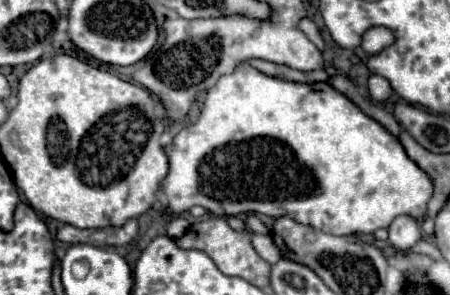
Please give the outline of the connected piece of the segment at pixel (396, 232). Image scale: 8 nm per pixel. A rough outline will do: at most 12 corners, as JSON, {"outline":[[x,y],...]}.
{"outline":[[398,216],[388,228],[388,240],[398,250],[412,248],[420,224]]}

